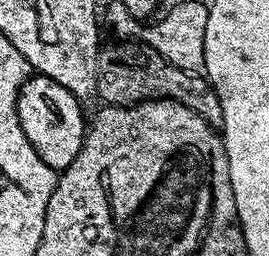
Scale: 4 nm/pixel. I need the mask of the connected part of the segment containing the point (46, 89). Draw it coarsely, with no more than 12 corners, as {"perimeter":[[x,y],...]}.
{"perimeter":[[45,74],[16,101],[26,140],[62,171],[84,147],[82,103]]}

